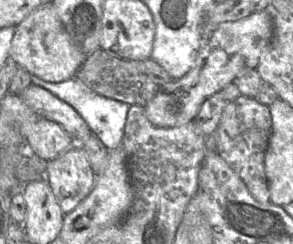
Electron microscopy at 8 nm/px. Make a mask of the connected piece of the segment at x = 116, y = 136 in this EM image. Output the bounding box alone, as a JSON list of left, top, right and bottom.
[30,74,130,150]

